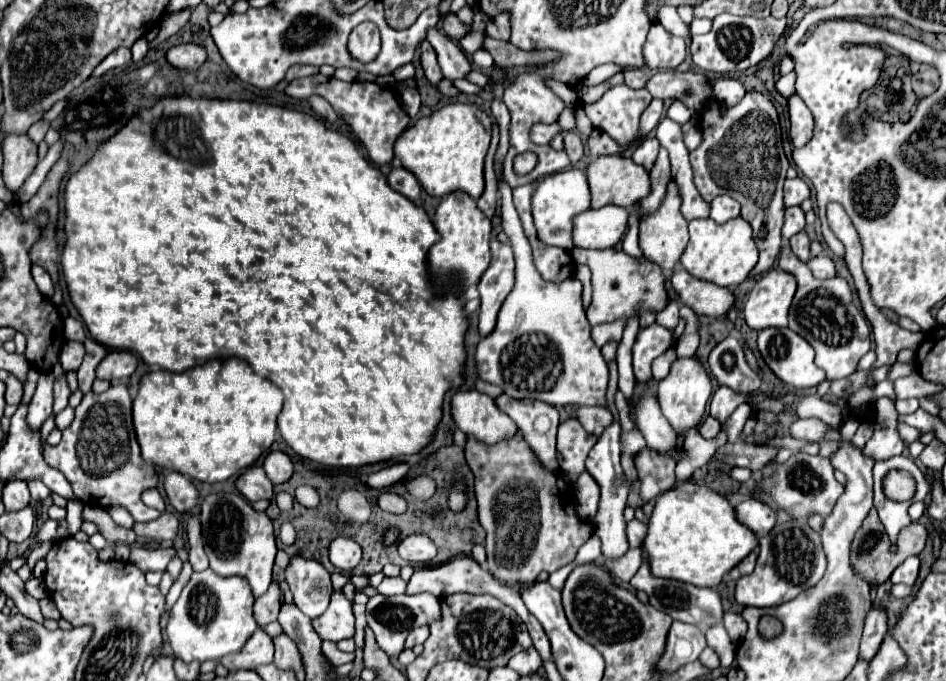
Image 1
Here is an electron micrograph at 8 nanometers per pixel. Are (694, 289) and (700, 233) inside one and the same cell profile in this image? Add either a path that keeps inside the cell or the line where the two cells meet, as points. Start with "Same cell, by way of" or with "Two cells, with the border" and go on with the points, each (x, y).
Two cells, with the border (680, 267), (699, 280), (706, 280), (717, 286), (731, 289)

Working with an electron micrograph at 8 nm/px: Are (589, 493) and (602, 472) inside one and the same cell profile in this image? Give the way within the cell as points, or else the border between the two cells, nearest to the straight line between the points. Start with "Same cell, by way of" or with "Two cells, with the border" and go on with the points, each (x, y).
Two cells, with the border (586, 471), (595, 479), (600, 490), (598, 510), (591, 523)

